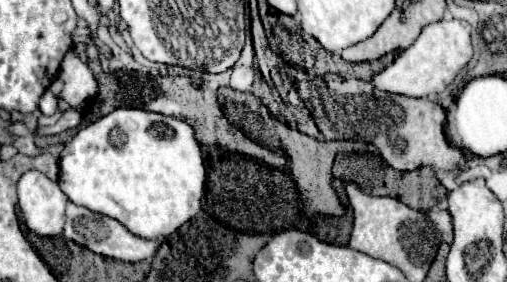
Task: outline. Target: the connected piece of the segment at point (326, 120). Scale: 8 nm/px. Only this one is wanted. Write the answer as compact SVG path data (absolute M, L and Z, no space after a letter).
M313 80L313 82L301 82L297 86L299 98L305 102L309 112L313 114L313 120L325 140L357 140L357 142L367 142L379 148L383 160L401 172L411 172L421 166L433 166L435 170L455 170L463 158L463 152L459 148L453 148L443 132L447 124L445 110L437 104L431 102L429 98L403 98L397 94L383 94L381 90L375 90L371 82L363 80L347 80L339 86L339 90L329 90L329 86L323 80Z

